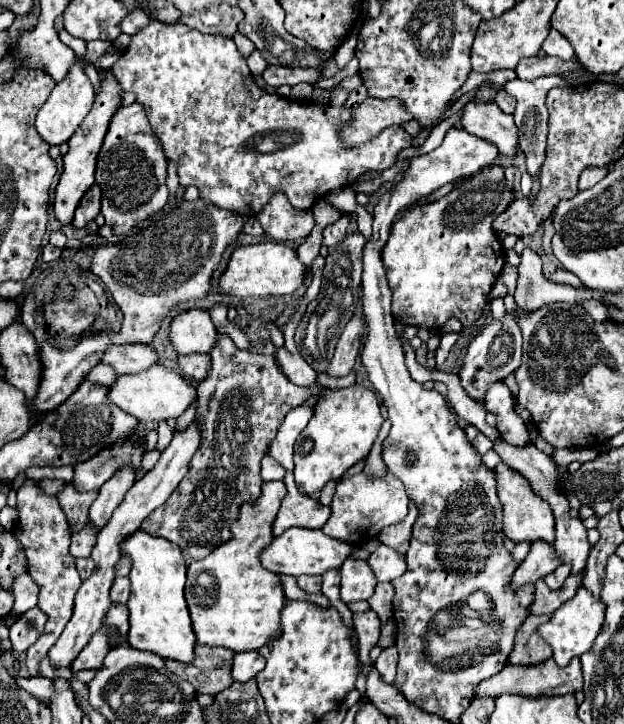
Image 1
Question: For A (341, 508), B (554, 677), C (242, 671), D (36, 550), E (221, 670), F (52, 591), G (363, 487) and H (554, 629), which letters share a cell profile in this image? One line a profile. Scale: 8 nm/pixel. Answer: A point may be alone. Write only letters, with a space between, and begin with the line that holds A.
A G
B
C
D F
E
H

